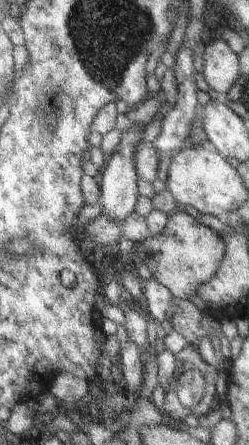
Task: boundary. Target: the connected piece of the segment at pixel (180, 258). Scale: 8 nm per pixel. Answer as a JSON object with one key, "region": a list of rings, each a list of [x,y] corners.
{"region":[[[177,211],[171,215],[162,233],[136,245],[134,256],[145,263],[152,277],[180,301],[195,295],[197,288],[216,274],[224,253],[224,241],[216,230],[205,227],[188,213]]]}

